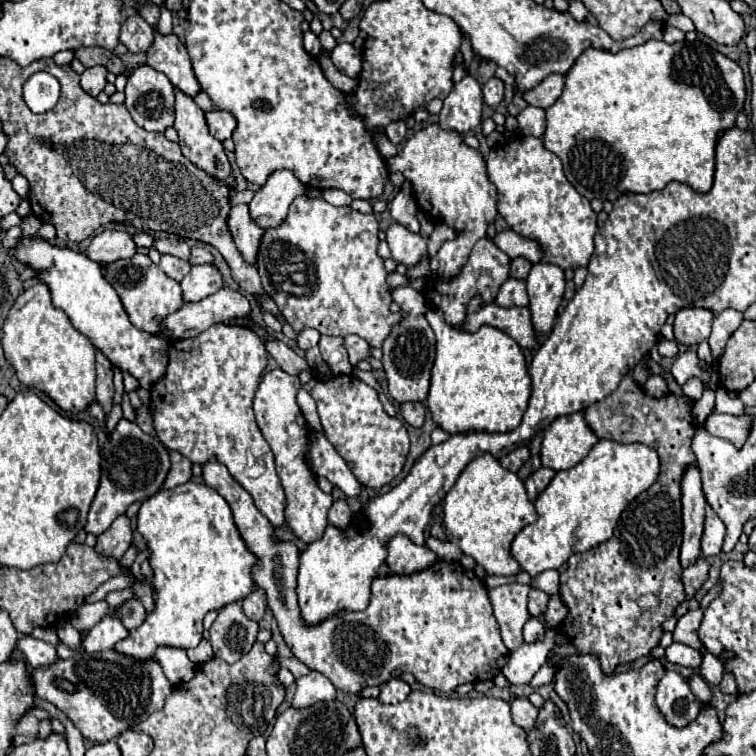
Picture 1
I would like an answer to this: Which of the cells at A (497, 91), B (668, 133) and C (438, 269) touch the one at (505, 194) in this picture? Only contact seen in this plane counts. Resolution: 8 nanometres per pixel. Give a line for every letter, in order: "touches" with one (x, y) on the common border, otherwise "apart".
A: apart
B: touches (563, 170)
C: touches (493, 185)

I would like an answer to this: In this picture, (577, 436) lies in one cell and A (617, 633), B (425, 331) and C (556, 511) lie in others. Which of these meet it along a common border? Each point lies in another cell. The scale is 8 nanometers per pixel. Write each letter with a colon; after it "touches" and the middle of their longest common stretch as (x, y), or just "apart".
A: touches (588, 425)
B: apart
C: touches (579, 460)

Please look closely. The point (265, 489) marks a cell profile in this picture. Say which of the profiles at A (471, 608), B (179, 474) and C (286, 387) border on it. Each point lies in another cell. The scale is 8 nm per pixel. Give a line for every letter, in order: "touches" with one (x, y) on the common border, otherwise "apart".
A: touches (247, 493)
B: touches (182, 455)
C: touches (270, 448)

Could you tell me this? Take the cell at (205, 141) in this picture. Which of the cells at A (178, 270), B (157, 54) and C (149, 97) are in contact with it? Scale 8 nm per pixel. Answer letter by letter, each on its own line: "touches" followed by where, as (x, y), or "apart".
A: apart
B: touches (183, 92)
C: touches (173, 108)

